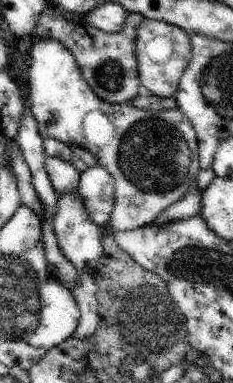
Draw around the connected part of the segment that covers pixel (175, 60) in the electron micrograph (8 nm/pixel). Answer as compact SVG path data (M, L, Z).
M144 18L135 37L138 38L136 43L137 70L143 92L161 98L174 97L179 90L179 81L183 76L183 71L187 69L191 61L189 35L177 25Z

